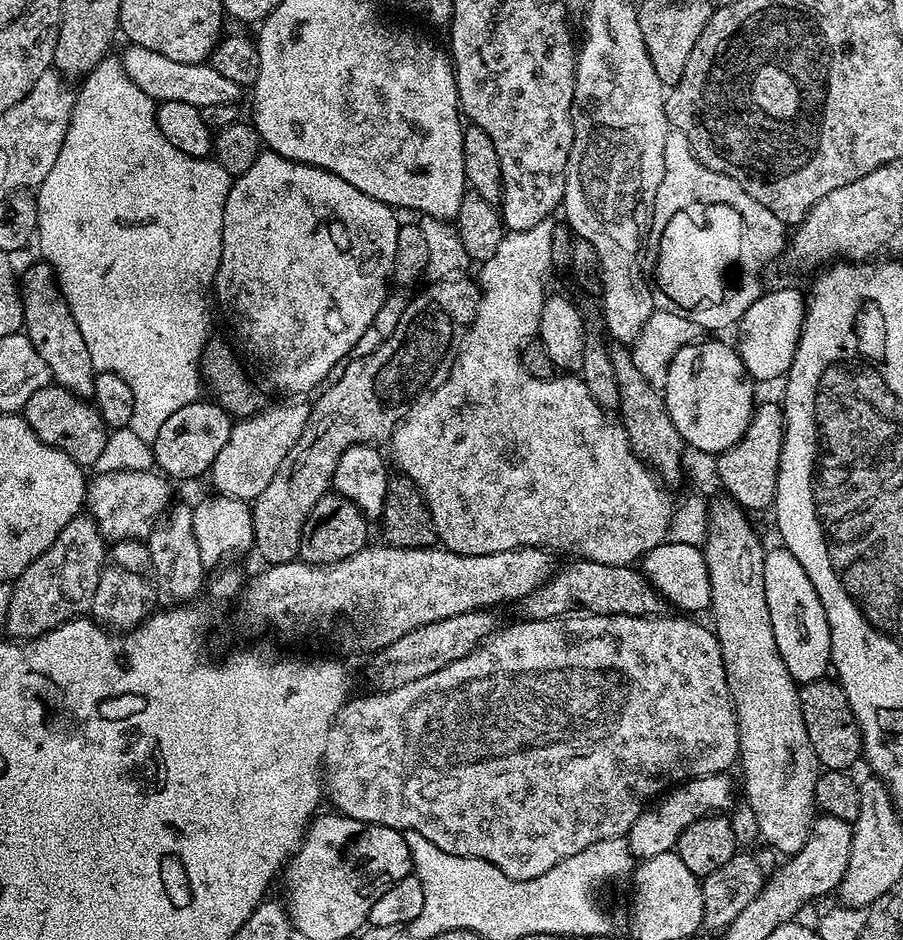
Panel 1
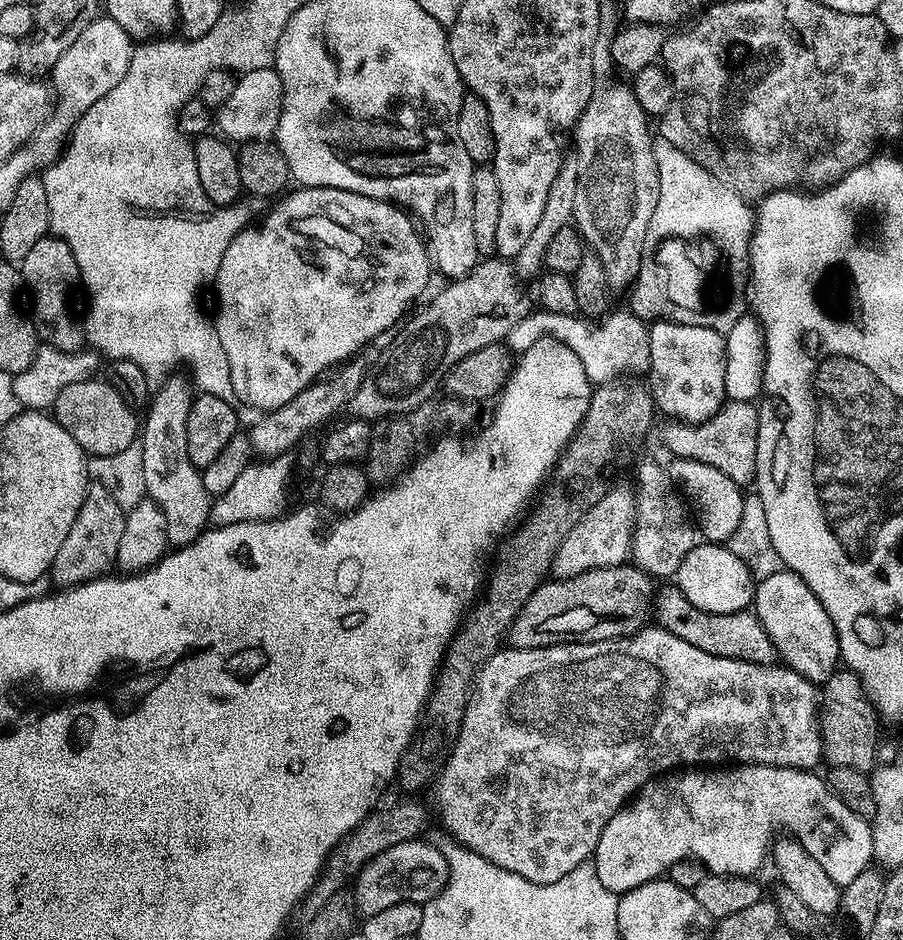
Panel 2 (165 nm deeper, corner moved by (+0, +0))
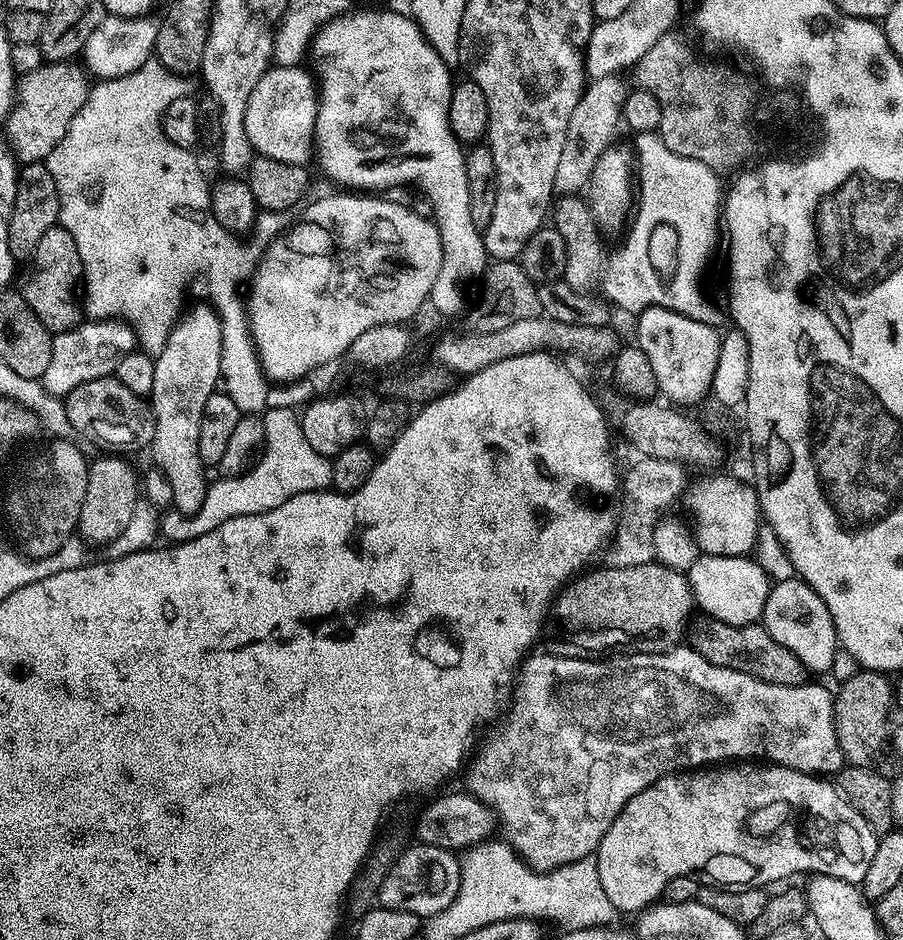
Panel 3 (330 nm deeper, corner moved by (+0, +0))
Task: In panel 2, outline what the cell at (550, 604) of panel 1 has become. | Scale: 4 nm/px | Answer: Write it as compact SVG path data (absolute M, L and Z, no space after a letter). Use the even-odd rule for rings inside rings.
M675 583L665 584L668 585L654 596L654 620L656 616L655 623L674 634L674 638L682 638L682 642L690 642L690 646L698 646L698 650L706 650L706 654L714 654L718 658L734 658L751 664L771 664L777 659L774 642L770 642L770 634L766 634L755 611L710 614L706 610L698 610L698 606L694 606L694 602L690 602Z

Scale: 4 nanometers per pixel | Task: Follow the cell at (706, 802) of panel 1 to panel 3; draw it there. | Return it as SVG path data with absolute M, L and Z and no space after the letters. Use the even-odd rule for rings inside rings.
M728 762L719 766L705 766L695 770L681 770L673 772L671 776L664 776L658 782L646 786L642 794L634 794L630 802L614 818L610 830L602 838L602 842L595 850L596 865L598 866L598 878L602 878L602 890L606 890L606 898L614 902L617 913L633 912L639 914L645 908L657 903L664 895L664 888L674 878L679 876L695 876L701 885L707 887L738 888L741 886L769 886L775 880L784 880L795 872L808 872L818 876L833 876L844 880L847 884L859 885L866 878L866 869L870 861L874 859L876 849L877 833L872 831L871 826L844 801L840 794L839 787L832 784L828 778L821 778L819 775L810 772L799 772L793 768L781 768L779 764L768 764L765 766L760 762Z

